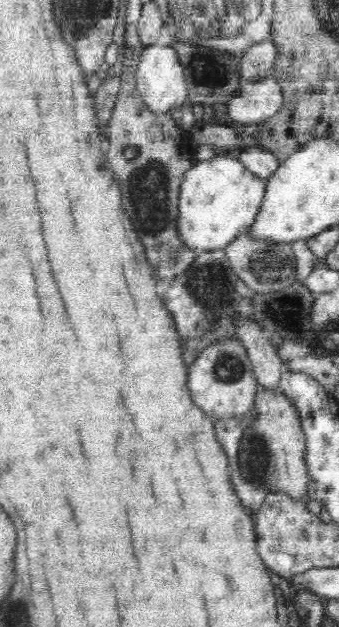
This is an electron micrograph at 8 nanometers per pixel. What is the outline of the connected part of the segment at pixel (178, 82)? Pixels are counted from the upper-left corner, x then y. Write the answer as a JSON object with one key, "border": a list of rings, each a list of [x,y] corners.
{"border":[[[149,44],[142,48],[137,64],[136,89],[144,105],[157,114],[168,114],[175,108],[183,108],[188,100],[187,81],[178,53],[170,45]]]}

